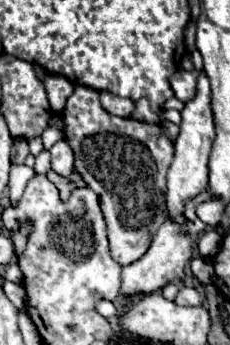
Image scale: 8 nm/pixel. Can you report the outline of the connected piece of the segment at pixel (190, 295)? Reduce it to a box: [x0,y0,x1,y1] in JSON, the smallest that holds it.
[174,287,204,305]

